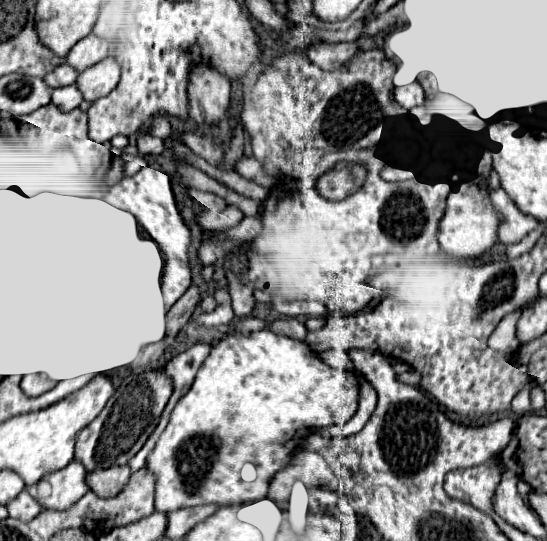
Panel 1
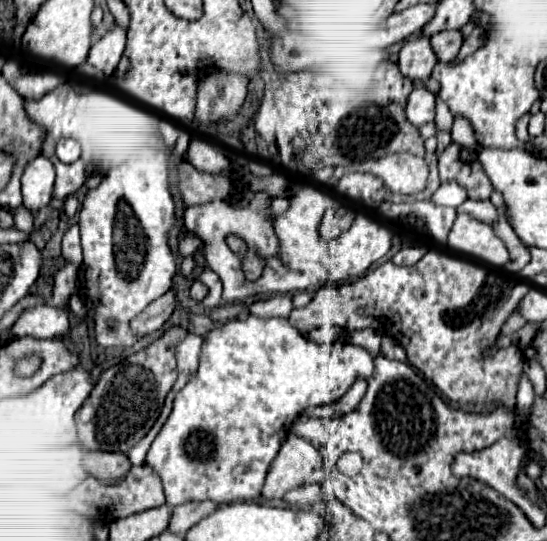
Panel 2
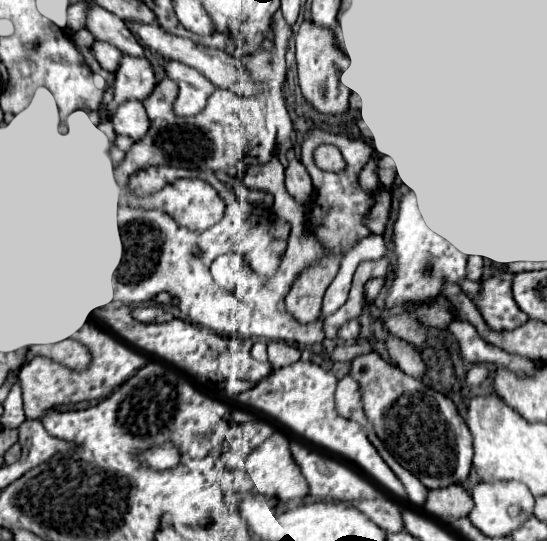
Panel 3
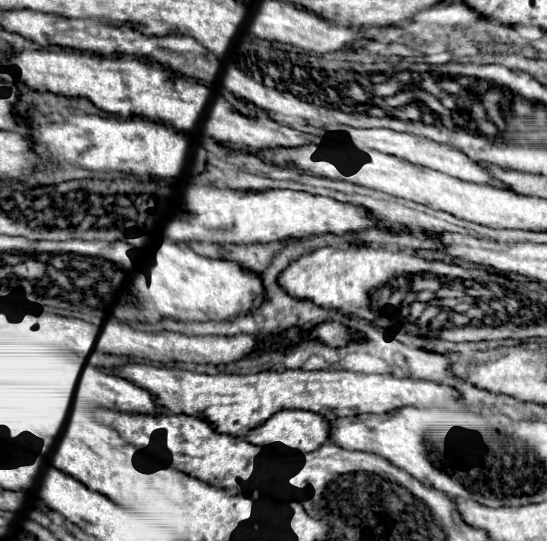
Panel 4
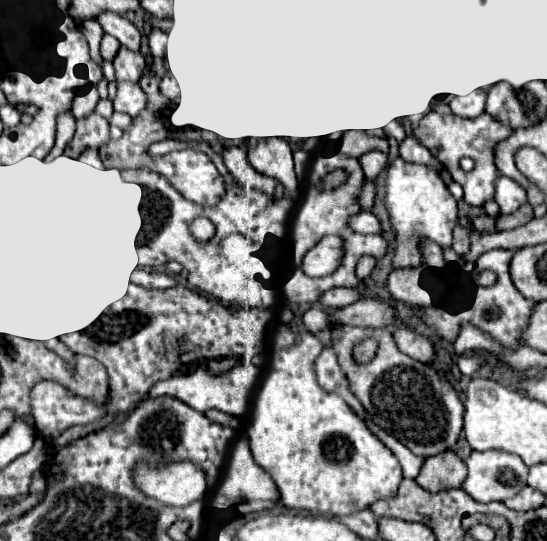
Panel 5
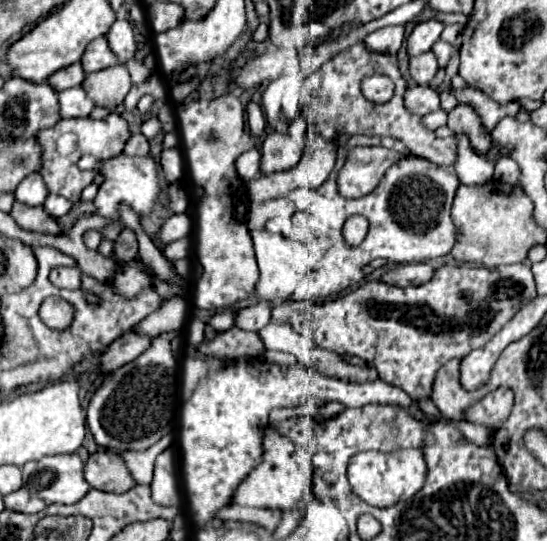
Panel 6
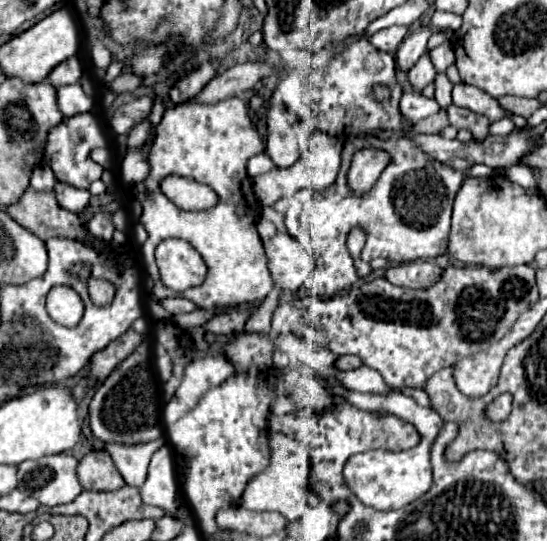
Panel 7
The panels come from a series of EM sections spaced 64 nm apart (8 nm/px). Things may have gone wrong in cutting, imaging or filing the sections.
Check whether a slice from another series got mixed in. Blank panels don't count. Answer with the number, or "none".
4

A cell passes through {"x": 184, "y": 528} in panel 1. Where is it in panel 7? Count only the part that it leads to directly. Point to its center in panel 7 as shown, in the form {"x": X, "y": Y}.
{"x": 167, "y": 529}

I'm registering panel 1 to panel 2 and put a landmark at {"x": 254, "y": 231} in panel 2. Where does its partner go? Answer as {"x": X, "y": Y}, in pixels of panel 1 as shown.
{"x": 260, "y": 255}

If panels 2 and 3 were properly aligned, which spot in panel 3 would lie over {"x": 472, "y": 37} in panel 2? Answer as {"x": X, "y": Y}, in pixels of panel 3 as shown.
{"x": 75, "y": 39}

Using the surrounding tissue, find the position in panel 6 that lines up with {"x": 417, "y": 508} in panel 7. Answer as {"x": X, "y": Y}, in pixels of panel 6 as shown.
{"x": 417, "y": 505}

